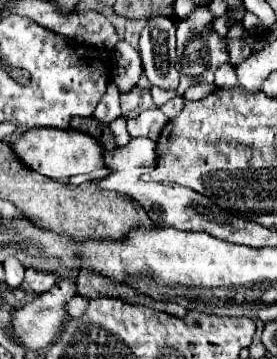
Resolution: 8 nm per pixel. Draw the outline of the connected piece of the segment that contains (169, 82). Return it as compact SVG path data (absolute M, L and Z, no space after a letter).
M152 17L140 35L140 59L146 77L160 89L178 87L176 63L176 27L172 17Z

